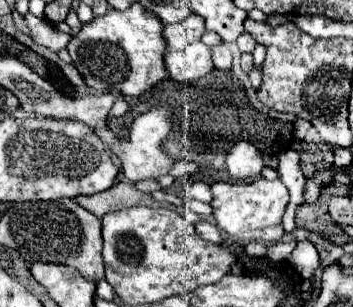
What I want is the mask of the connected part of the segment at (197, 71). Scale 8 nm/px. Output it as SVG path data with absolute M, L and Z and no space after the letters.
M199 41L191 47L185 47L183 51L167 51L165 67L169 75L177 81L183 81L183 83L197 81L213 69L211 49Z

